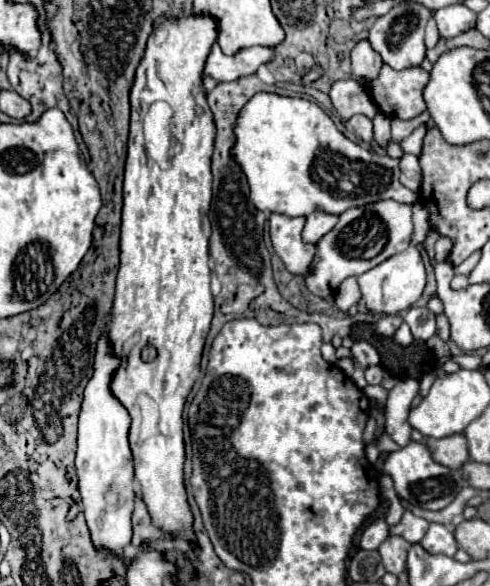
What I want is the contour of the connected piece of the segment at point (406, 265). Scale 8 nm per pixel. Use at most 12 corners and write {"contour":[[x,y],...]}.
{"contour":[[417,246],[359,276],[365,306],[399,314],[427,284]]}

